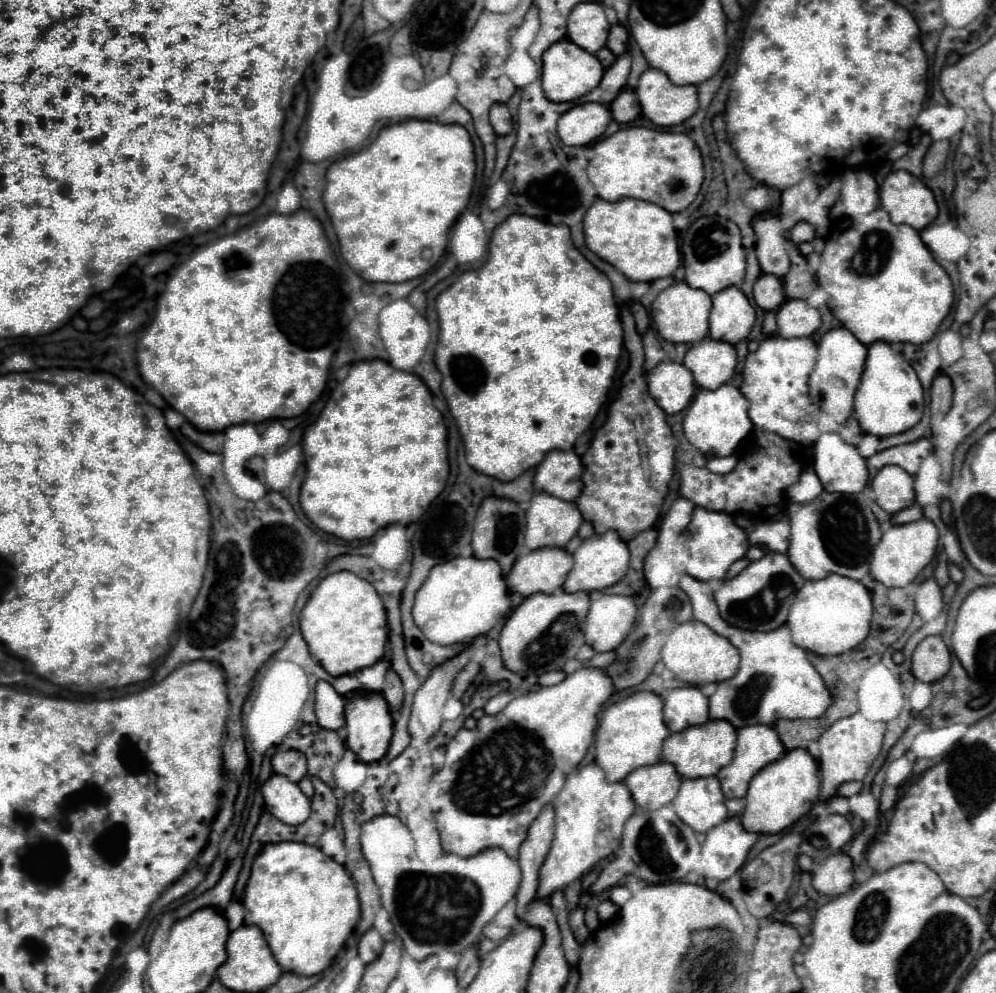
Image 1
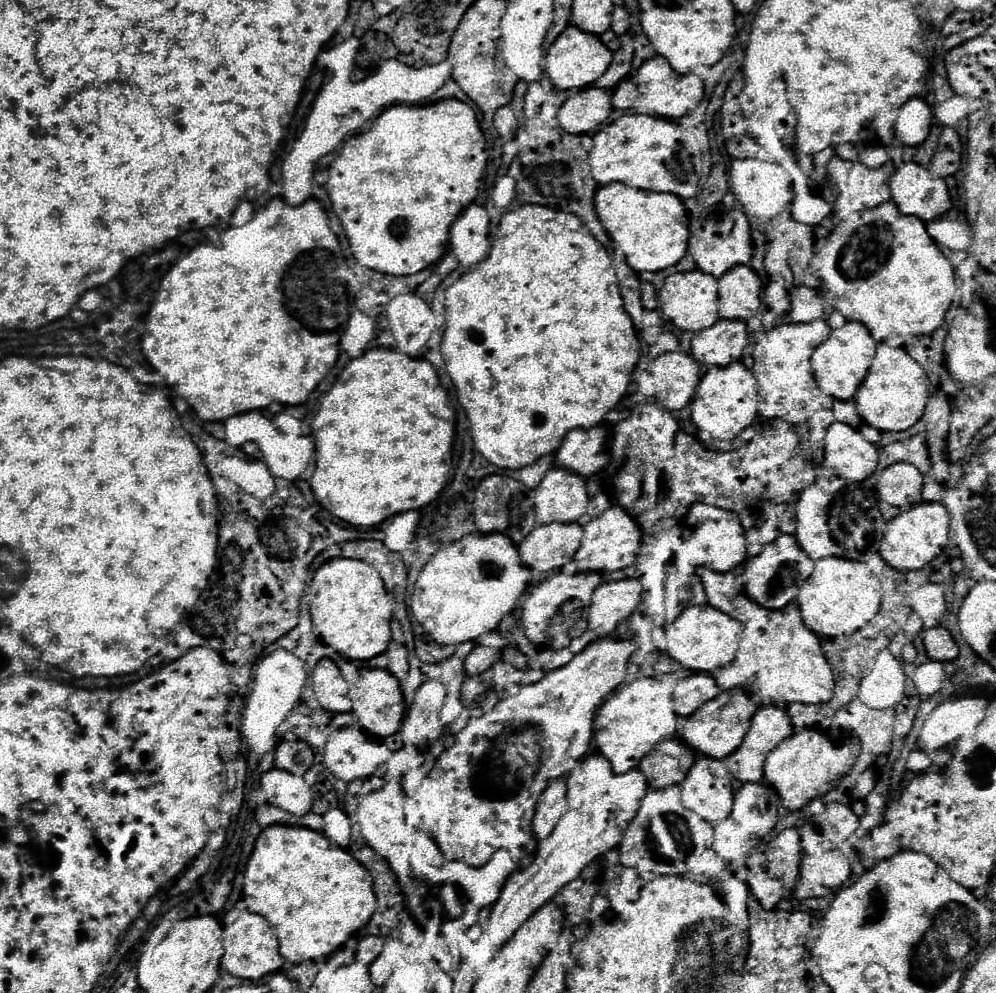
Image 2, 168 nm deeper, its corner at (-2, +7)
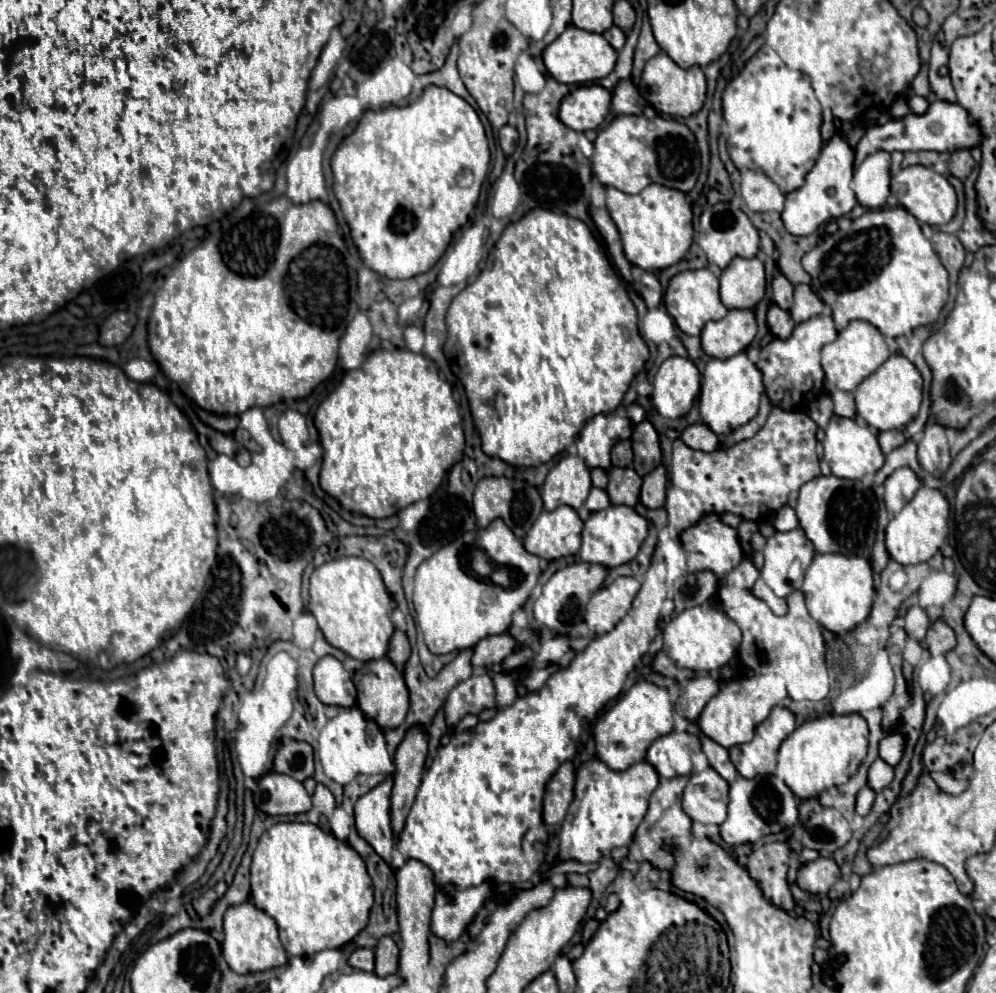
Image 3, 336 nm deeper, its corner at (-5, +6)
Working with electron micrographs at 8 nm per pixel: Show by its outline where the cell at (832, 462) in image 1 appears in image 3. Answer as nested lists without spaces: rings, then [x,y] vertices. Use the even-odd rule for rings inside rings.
[[[832,416],[826,428],[826,436],[824,436],[824,460],[830,464],[834,476],[848,478],[848,480],[860,480],[866,474],[874,474],[882,468],[884,454],[878,446],[876,434],[872,434],[866,424],[850,420],[850,418]]]

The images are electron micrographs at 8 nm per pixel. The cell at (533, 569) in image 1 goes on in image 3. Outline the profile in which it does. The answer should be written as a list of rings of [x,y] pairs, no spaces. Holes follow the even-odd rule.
[[[558,506],[552,512],[542,512],[526,534],[524,548],[548,562],[572,556],[580,548],[582,524],[584,522],[570,506]]]

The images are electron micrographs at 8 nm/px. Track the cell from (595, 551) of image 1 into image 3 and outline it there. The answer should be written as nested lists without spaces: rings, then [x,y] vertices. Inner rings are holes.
[[[608,506],[604,510],[598,510],[590,514],[590,518],[584,522],[582,532],[582,546],[578,552],[578,558],[582,562],[600,564],[604,568],[616,568],[622,566],[638,554],[644,538],[648,534],[648,522],[634,512],[634,508],[628,506]]]

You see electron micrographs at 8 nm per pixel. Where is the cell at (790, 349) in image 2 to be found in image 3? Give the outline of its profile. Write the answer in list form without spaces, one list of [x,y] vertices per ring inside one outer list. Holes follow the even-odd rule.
[[[816,316],[808,322],[802,322],[794,328],[792,336],[782,340],[774,338],[768,346],[760,350],[758,370],[764,376],[764,388],[770,398],[770,402],[786,412],[806,412],[812,400],[822,392],[824,388],[824,372],[820,368],[820,350],[824,344],[834,342],[838,336],[834,328],[832,316]]]

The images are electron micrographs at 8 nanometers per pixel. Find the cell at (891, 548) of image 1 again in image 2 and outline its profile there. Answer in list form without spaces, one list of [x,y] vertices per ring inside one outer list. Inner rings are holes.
[[[921,501],[911,509],[899,513],[893,521],[889,521],[883,541],[881,541],[881,559],[901,571],[923,569],[929,561],[933,561],[941,549],[949,541],[949,513],[941,503]]]

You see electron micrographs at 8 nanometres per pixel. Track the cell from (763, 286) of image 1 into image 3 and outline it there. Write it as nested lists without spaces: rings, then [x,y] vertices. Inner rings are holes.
[[[772,304],[770,310],[768,310],[768,326],[770,326],[770,332],[774,336],[780,336],[780,338],[788,338],[788,334],[792,334],[794,330],[794,320],[790,316],[788,310]]]

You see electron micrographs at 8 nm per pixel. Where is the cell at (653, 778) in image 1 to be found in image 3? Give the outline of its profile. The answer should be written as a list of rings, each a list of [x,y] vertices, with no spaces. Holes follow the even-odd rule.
[[[670,732],[652,742],[646,752],[646,762],[656,768],[660,778],[688,776],[692,772],[694,752],[700,752],[700,738],[696,734]]]

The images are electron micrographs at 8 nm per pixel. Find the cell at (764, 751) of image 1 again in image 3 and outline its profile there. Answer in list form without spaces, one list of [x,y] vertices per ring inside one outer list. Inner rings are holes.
[[[774,706],[770,710],[770,716],[756,728],[756,734],[750,742],[730,748],[730,760],[736,766],[738,774],[744,778],[774,774],[776,752],[782,740],[792,734],[794,728],[794,714],[784,706]]]

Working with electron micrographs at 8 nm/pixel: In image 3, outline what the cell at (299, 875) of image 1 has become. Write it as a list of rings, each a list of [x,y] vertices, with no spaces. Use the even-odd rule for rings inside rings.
[[[278,822],[262,834],[252,856],[250,884],[252,904],[276,920],[280,942],[288,956],[312,956],[322,950],[342,948],[368,926],[368,914],[374,904],[372,880],[358,852],[348,842],[310,822]]]

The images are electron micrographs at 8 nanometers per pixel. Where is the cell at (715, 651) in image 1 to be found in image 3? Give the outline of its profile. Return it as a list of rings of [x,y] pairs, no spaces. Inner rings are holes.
[[[704,604],[685,609],[664,626],[664,652],[678,668],[688,668],[692,672],[714,672],[728,666],[736,658],[740,638],[742,634],[736,622],[710,604]]]

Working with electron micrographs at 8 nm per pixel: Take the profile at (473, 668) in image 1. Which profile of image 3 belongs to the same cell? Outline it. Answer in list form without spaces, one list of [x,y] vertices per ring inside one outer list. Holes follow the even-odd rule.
[[[500,634],[492,638],[484,638],[474,646],[474,656],[472,656],[472,666],[494,666],[502,664],[506,656],[510,656],[516,650],[516,642],[510,634]]]

